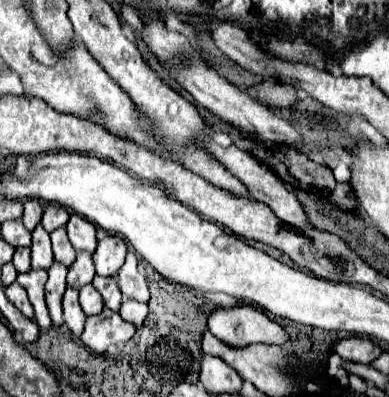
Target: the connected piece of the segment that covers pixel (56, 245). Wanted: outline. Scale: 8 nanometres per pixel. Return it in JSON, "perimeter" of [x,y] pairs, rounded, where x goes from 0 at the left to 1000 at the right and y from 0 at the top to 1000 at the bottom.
{"perimeter":[[[154,572],[144,582],[129,587],[129,602],[134,602],[134,627],[139,627],[139,652],[154,657],[159,668],[180,673],[195,652],[195,632],[185,627],[175,597],[170,597],[170,577]]]}

